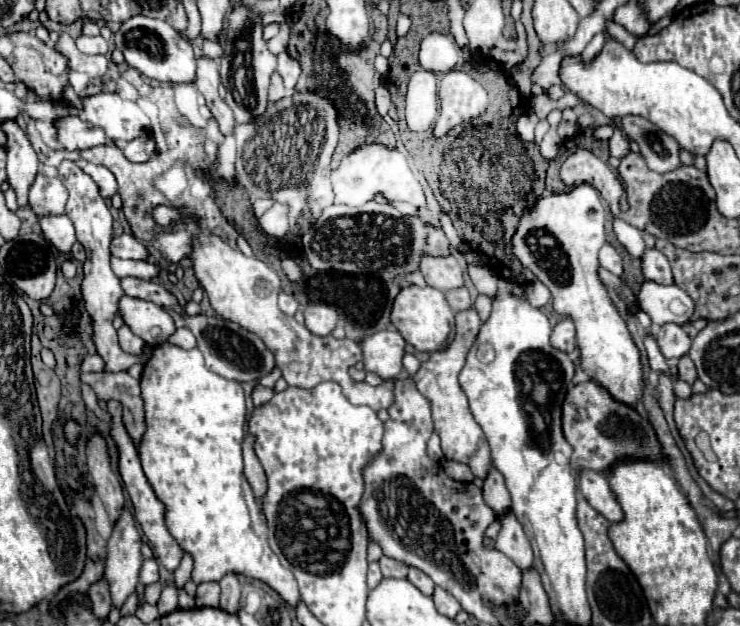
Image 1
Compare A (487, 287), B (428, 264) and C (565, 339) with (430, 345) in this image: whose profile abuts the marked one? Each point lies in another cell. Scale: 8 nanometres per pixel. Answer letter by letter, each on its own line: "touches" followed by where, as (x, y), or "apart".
A: apart
B: touches (435, 287)
C: apart

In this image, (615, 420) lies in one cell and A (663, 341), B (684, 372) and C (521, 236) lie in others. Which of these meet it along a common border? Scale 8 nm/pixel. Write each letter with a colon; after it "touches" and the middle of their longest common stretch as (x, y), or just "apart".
A: apart
B: apart
C: touches (610, 395)

